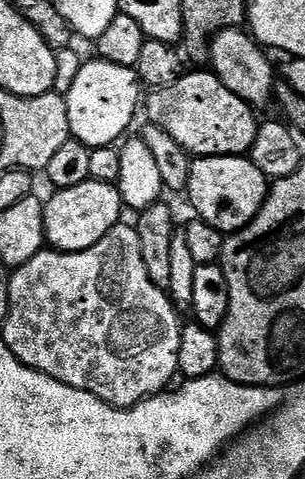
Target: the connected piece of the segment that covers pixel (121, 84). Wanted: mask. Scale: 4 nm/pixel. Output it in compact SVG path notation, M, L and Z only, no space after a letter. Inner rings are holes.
M86 60L78 69L77 78L65 95L71 136L90 150L110 148L129 131L143 95L134 69L94 60Z

